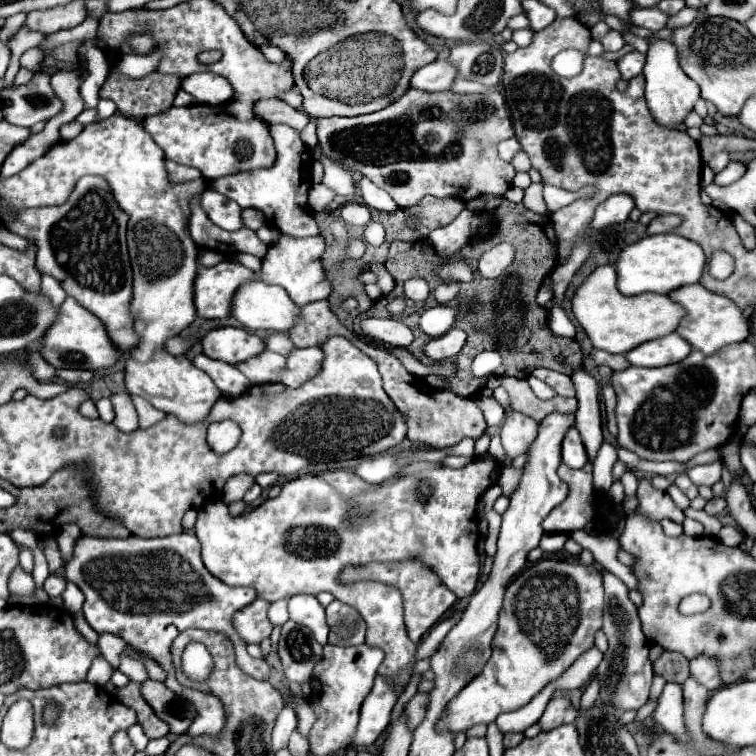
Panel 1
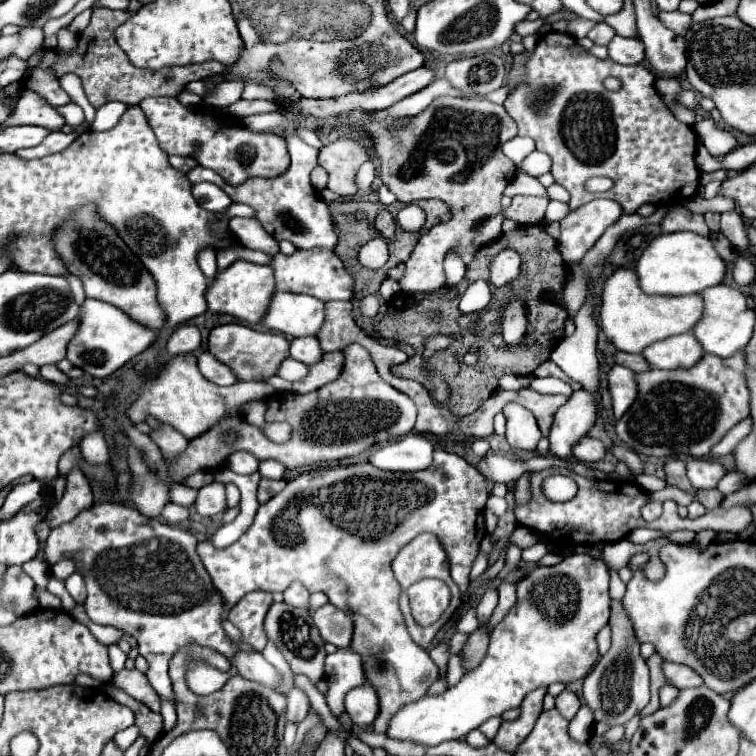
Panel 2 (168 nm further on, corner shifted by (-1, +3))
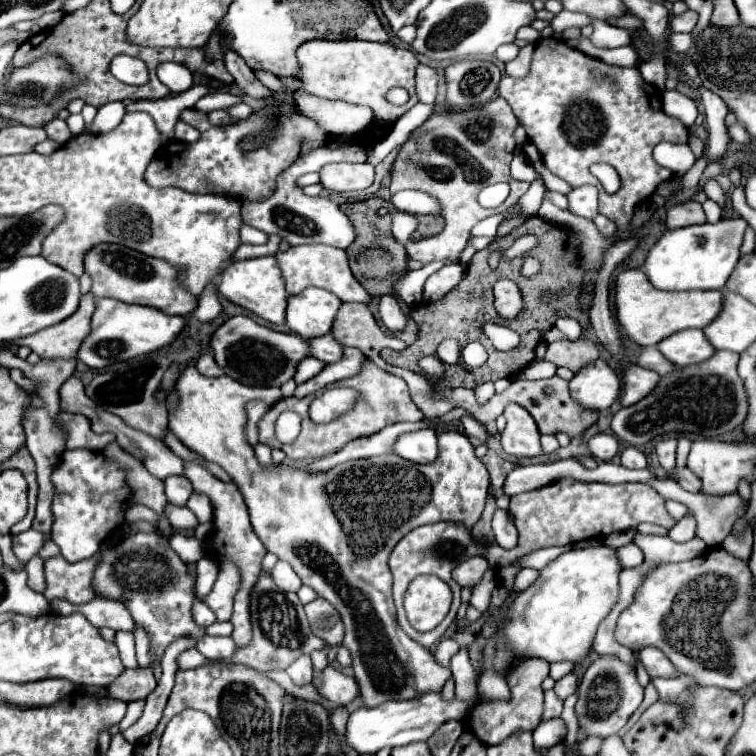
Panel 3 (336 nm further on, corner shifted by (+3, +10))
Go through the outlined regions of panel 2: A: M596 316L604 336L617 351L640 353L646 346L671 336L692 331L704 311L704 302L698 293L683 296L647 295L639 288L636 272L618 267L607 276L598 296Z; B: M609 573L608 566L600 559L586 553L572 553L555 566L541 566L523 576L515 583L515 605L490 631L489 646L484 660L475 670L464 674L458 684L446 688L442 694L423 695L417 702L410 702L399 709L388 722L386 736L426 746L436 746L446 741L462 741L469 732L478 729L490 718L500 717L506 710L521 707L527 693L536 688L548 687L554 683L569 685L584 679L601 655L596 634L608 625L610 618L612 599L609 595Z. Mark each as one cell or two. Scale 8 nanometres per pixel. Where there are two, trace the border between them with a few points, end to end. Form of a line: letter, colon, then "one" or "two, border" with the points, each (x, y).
A: one
B: one

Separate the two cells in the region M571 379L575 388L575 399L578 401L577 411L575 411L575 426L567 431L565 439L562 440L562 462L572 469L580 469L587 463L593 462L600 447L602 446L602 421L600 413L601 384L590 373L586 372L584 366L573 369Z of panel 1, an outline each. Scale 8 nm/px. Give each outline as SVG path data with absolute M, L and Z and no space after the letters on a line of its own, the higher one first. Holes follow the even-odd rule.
M582 365L573 369L571 379L575 388L575 399L578 401L575 429L584 442L589 462L593 462L603 442L600 418L601 384Z
M575 426L567 431L565 439L562 440L561 455L562 462L572 469L580 469L589 463L584 442Z

